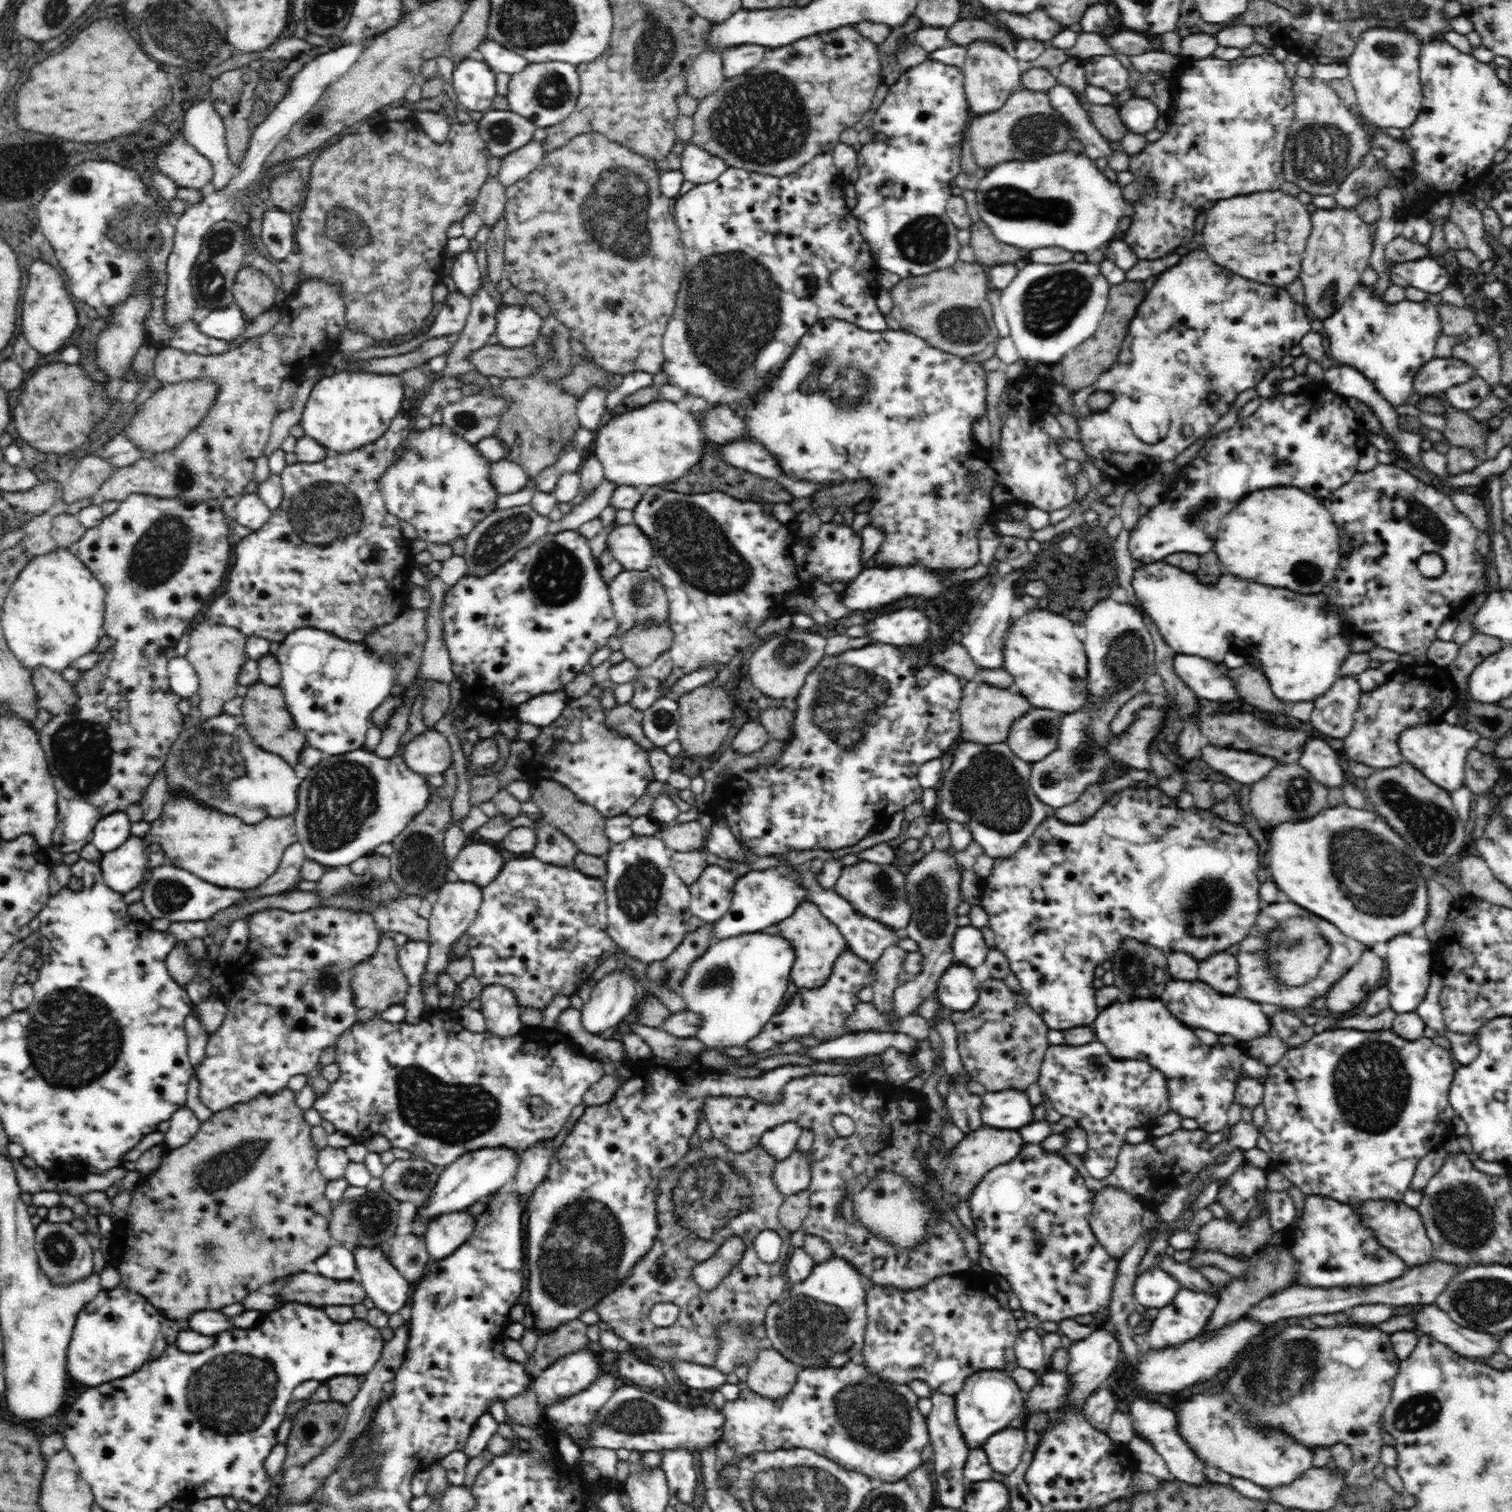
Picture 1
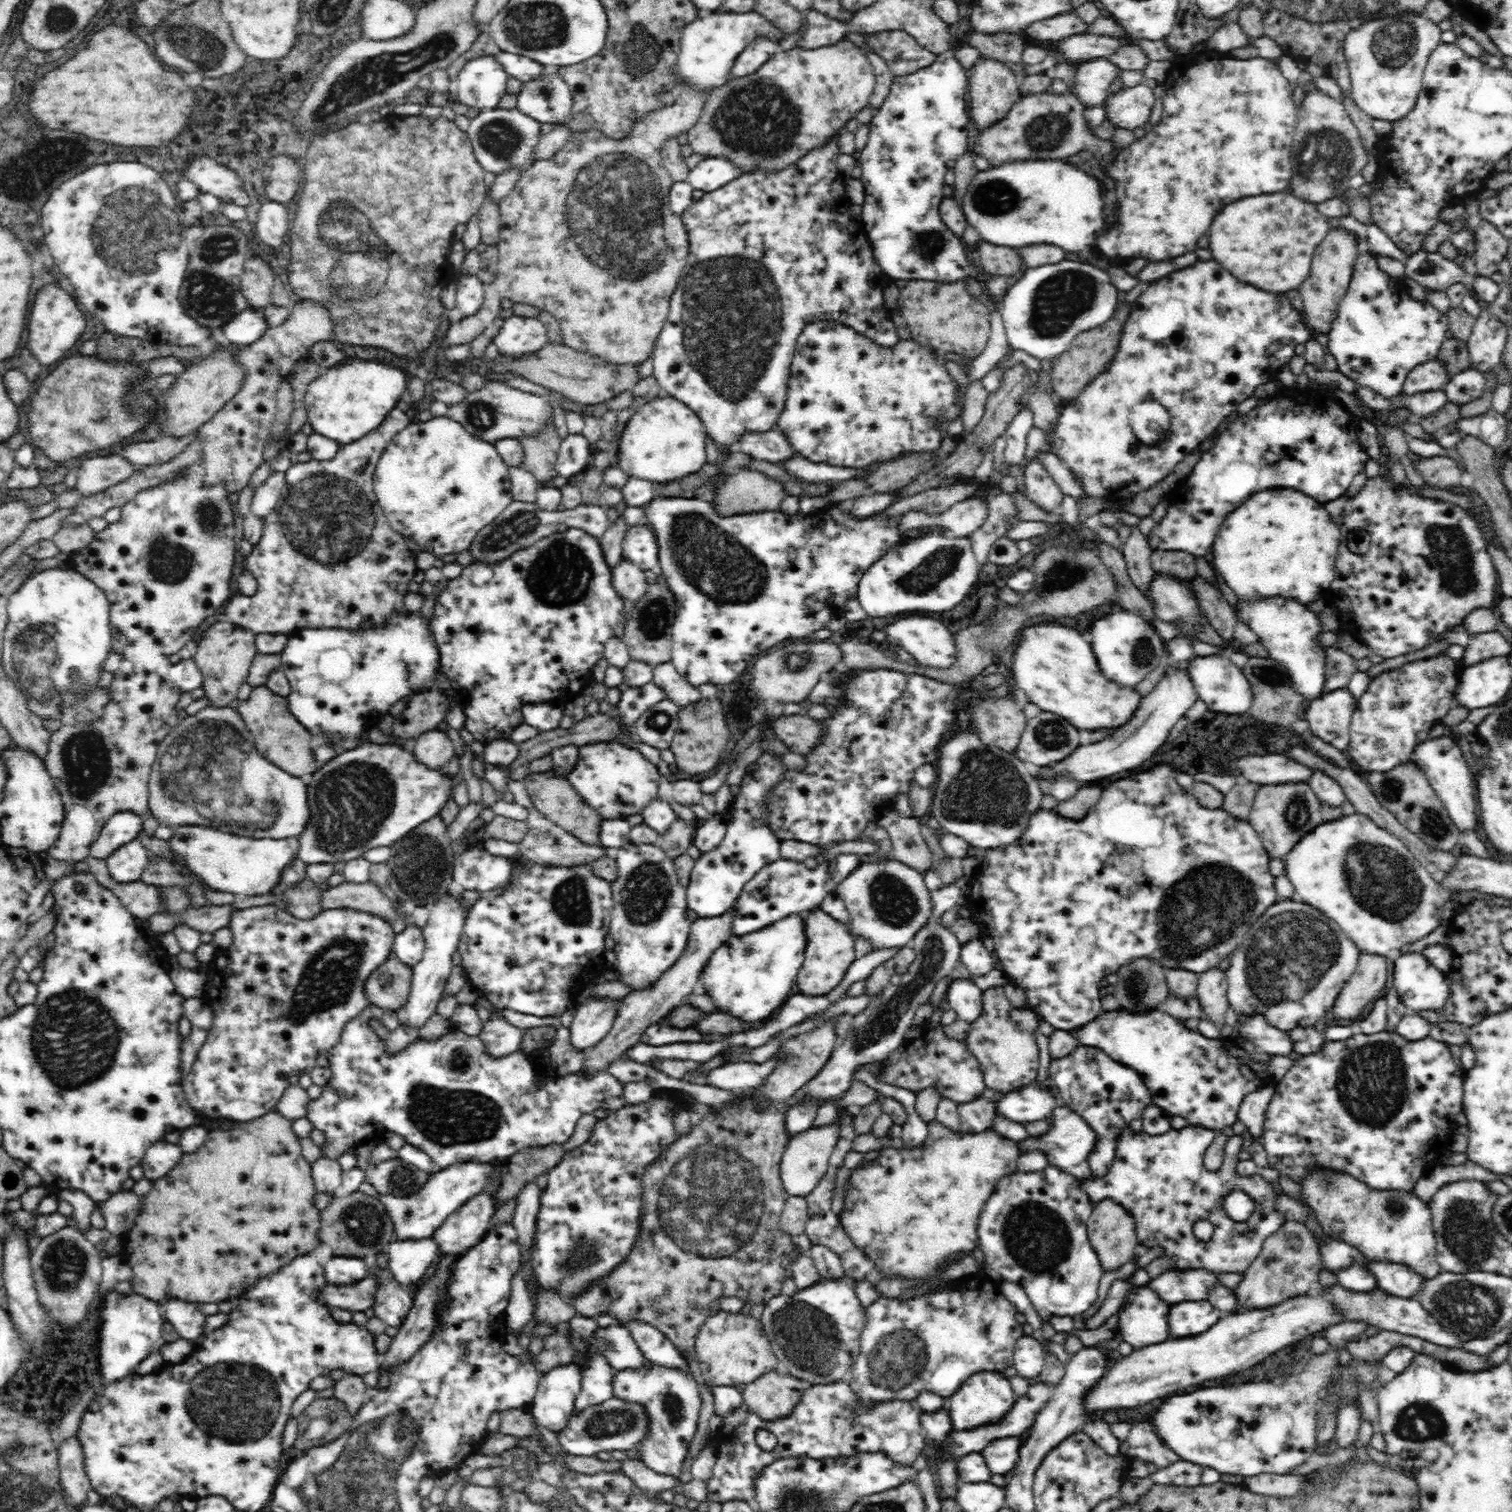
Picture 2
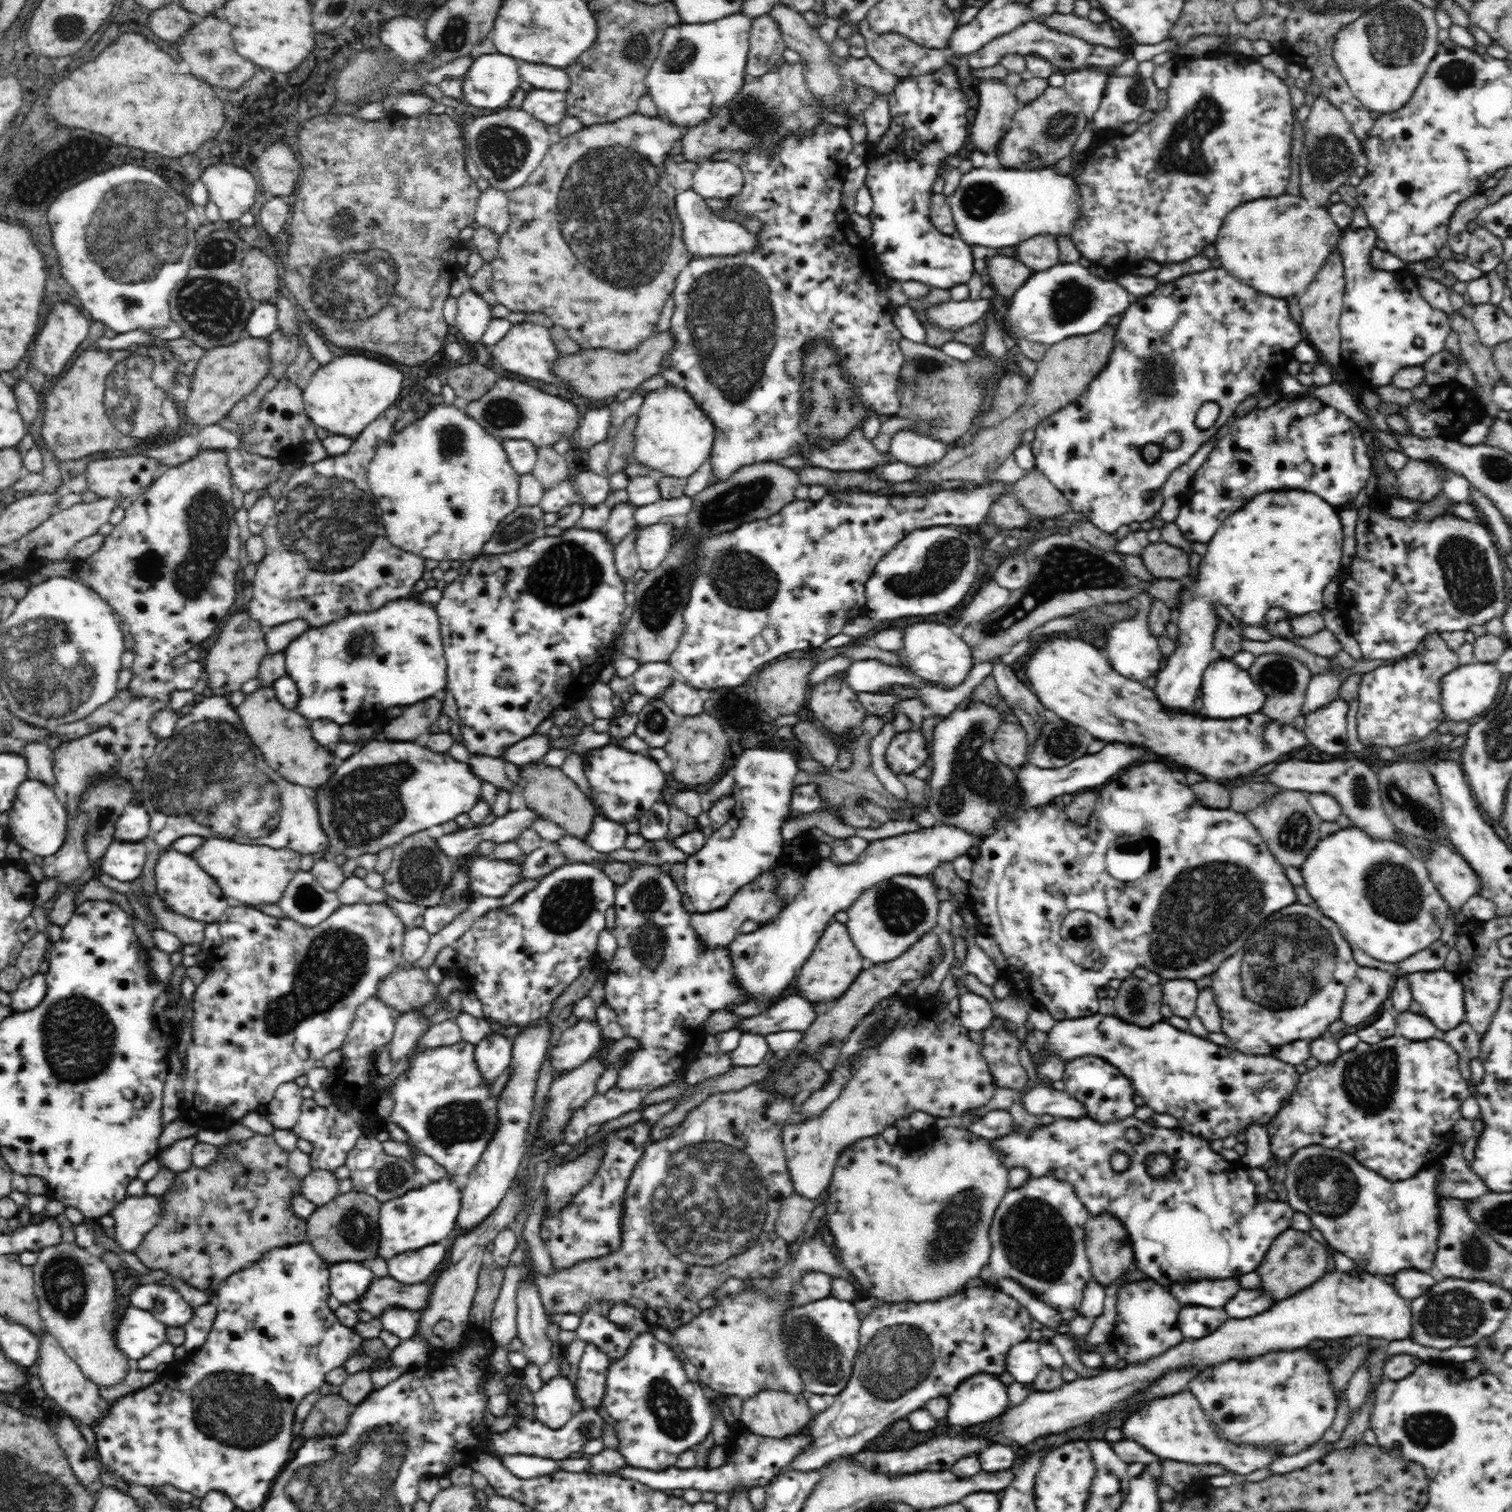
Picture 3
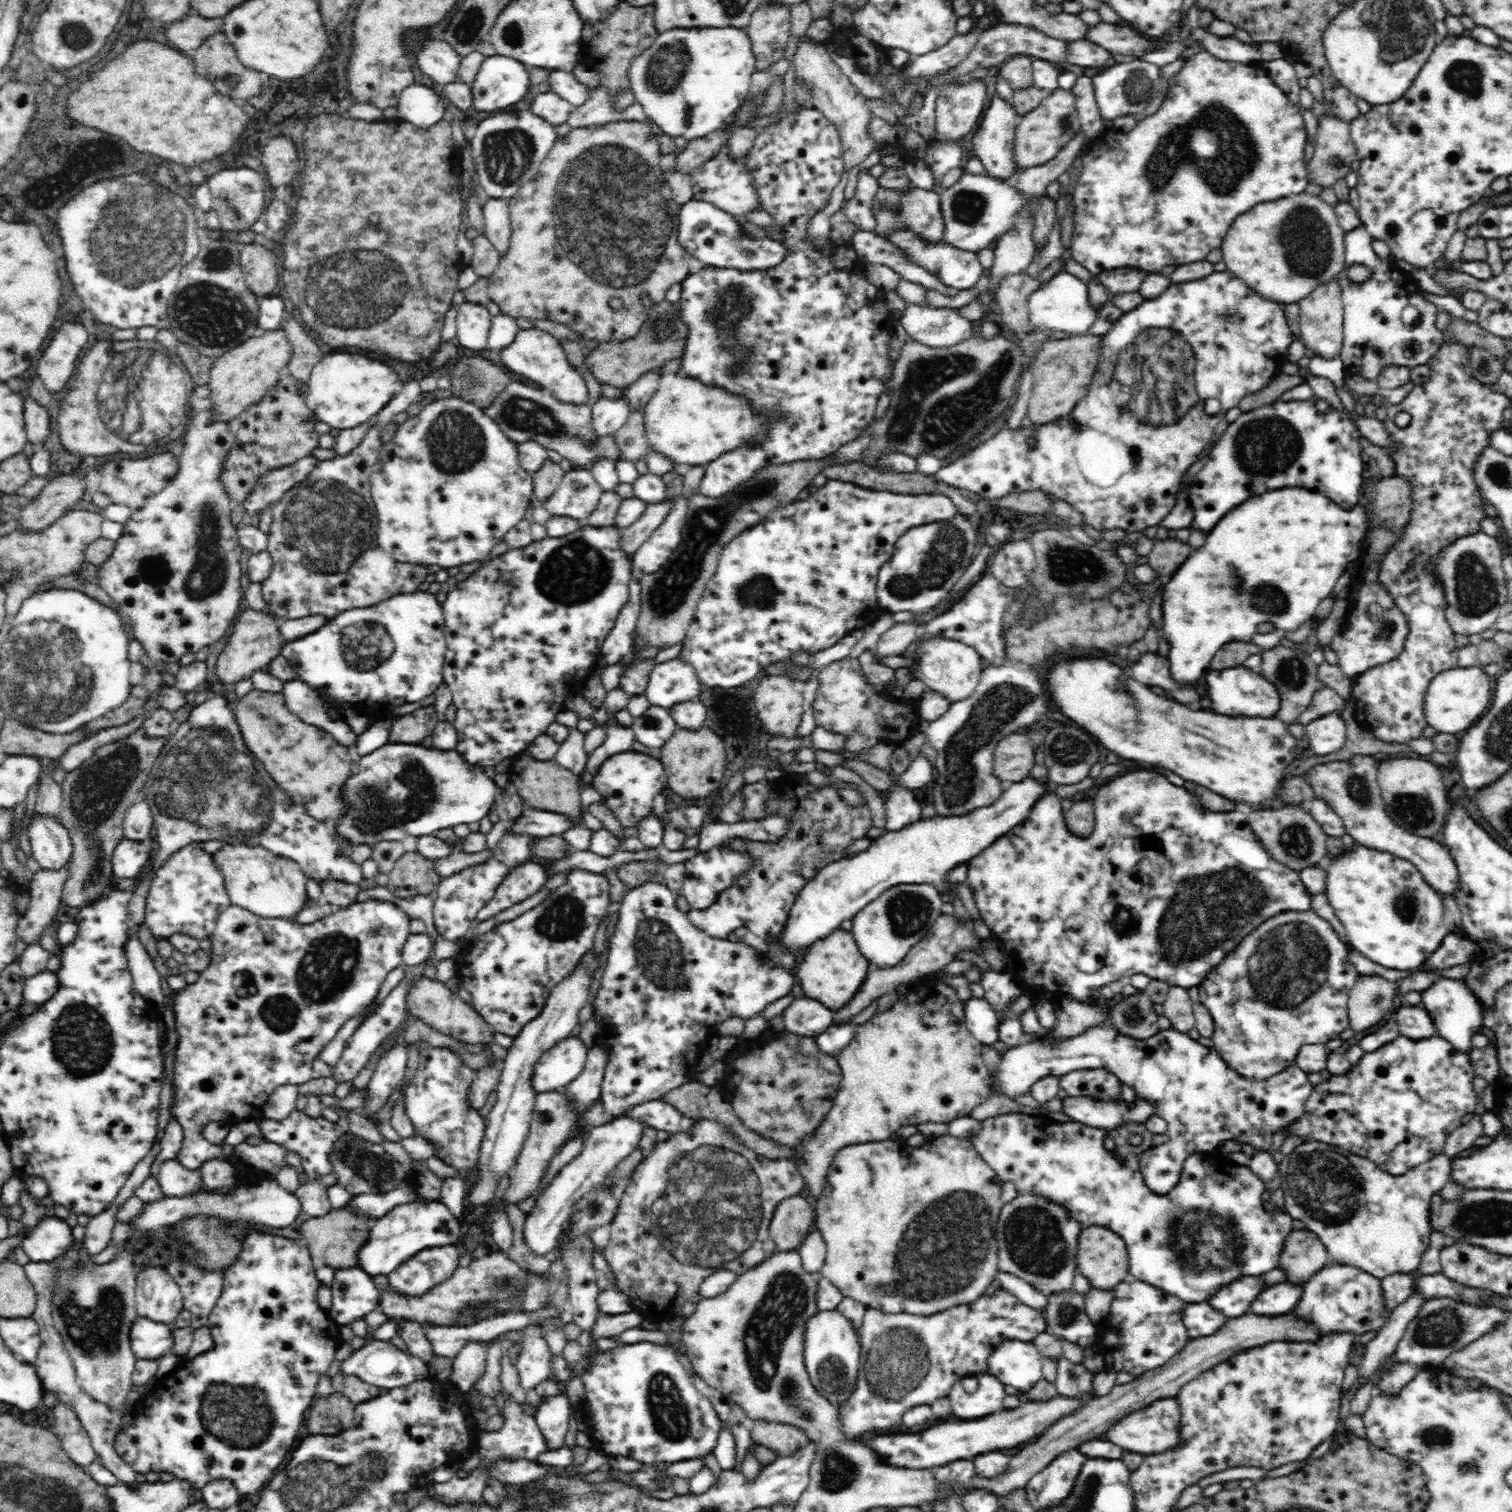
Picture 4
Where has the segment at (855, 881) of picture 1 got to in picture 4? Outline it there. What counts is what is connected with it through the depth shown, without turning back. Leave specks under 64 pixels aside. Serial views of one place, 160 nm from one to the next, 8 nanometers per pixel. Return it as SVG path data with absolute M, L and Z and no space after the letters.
M898 883L897 885L887 888L880 896L877 896L874 900L871 900L868 904L865 904L852 918L852 929L851 933L854 937L855 943L859 948L859 951L866 956L867 960L871 963L877 964L879 967L891 967L900 962L906 953L914 944L921 940L921 938L927 933L927 930L934 924L934 921L943 914L941 911L941 906L944 904L942 901L942 896L940 896L941 891L937 889L934 885L930 883Z

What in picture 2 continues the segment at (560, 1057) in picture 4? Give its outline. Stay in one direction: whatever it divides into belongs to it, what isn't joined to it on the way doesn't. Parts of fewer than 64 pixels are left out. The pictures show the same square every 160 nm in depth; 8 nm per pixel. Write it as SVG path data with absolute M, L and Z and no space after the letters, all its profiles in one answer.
M600 996L580 1002L569 1026L570 1044L585 1052L598 1044L610 1032L621 1001Z

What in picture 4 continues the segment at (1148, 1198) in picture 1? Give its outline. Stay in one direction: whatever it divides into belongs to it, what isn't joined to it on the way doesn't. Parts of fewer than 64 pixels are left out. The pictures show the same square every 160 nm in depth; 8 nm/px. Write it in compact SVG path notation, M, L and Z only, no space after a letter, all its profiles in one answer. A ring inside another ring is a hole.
M1010 1113L984 1120L981 1132L972 1138L978 1153L1002 1177L1002 1182L1012 1181L1019 1192L1033 1191L1034 1194L1061 1203L1083 1226L1108 1226L1126 1243L1129 1273L1132 1276L1180 1297L1187 1303L1206 1301L1220 1286L1230 1284L1240 1277L1259 1277L1278 1268L1278 1257L1284 1239L1297 1225L1286 1210L1276 1206L1273 1209L1266 1208L1265 1182L1249 1167L1226 1162L1219 1154L1202 1151L1192 1153L1184 1161L1178 1184L1168 1194L1155 1194L1145 1185L1138 1165L1139 1158L1144 1151L1166 1144L1169 1135L1152 1134L1142 1122L1130 1120L1118 1128L1107 1130L1082 1122L1055 1122L1040 1114ZM1128 1134L1140 1134L1143 1140L1134 1146L1130 1144ZM1106 1138L1112 1138L1116 1142L1115 1150L1121 1159L1116 1157L1116 1153L1106 1149ZM1186 1254L1200 1266L1208 1266L1200 1268L1194 1262L1188 1262ZM1226 1264L1228 1268L1216 1268Z

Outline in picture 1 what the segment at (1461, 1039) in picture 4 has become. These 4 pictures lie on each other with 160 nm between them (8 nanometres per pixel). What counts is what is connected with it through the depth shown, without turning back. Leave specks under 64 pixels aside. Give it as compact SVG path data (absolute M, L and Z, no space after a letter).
M1410 933L1394 935L1385 944L1388 946L1386 955L1389 972L1387 987L1392 992L1389 998L1389 1009L1396 1014L1416 1011L1417 1006L1426 995L1430 977L1437 970L1435 953L1431 950L1431 944L1426 937L1418 938Z

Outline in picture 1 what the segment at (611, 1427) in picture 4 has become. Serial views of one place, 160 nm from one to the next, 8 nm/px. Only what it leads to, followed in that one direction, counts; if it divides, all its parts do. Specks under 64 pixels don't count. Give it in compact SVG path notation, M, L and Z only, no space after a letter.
M660 1450L660 1465L665 1474L669 1493L684 1504L696 1500L698 1474L694 1456L685 1450Z

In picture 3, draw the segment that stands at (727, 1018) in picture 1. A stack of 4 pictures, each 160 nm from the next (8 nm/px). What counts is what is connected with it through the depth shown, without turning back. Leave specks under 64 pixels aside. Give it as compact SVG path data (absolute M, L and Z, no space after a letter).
M936 824L922 832L873 840L853 864L840 865L830 859L817 862L808 870L804 888L792 904L782 908L776 918L758 930L739 933L726 947L730 955L731 980L741 990L745 1002L754 1002L758 1008L775 1004L798 976L826 923L834 921L833 914L837 910L846 911L862 889L895 874L932 874L941 863L951 863L955 856L968 855L968 850L979 842L957 828Z

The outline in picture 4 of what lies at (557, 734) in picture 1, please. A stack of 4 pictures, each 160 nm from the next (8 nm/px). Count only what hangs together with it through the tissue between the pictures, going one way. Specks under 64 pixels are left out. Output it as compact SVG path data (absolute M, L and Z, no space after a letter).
M638 751L621 752L605 758L591 778L591 786L602 796L602 802L620 820L623 827L637 826L647 814L652 813L652 802L656 794L667 787L665 768L652 756Z

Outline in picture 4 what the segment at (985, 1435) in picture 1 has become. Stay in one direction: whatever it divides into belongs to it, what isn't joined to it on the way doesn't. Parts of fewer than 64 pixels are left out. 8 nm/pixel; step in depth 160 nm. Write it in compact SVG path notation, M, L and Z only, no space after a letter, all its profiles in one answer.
M975 1373L974 1375L978 1382L978 1388L974 1392L966 1392L962 1388L962 1381L958 1380L947 1396L954 1410L954 1416L962 1420L982 1418L982 1416L1004 1409L1005 1384L990 1373Z

